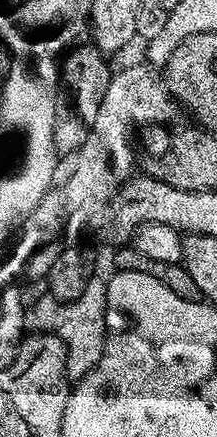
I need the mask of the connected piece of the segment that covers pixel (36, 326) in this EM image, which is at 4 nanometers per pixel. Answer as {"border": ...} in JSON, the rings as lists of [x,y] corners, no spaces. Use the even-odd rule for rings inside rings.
{"border":[[[92,275],[80,297],[67,303],[55,300],[49,292],[43,293],[24,309],[23,327],[32,334],[55,334],[66,345],[66,374],[68,381],[76,382],[90,372],[103,354],[107,330],[107,283],[104,277]]]}

